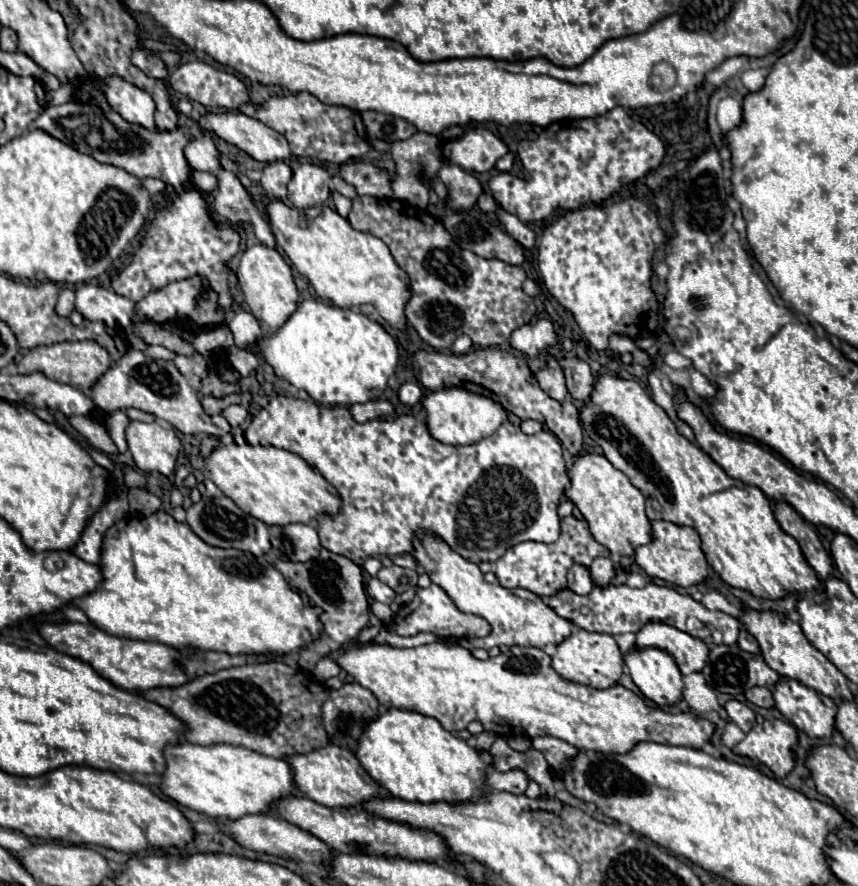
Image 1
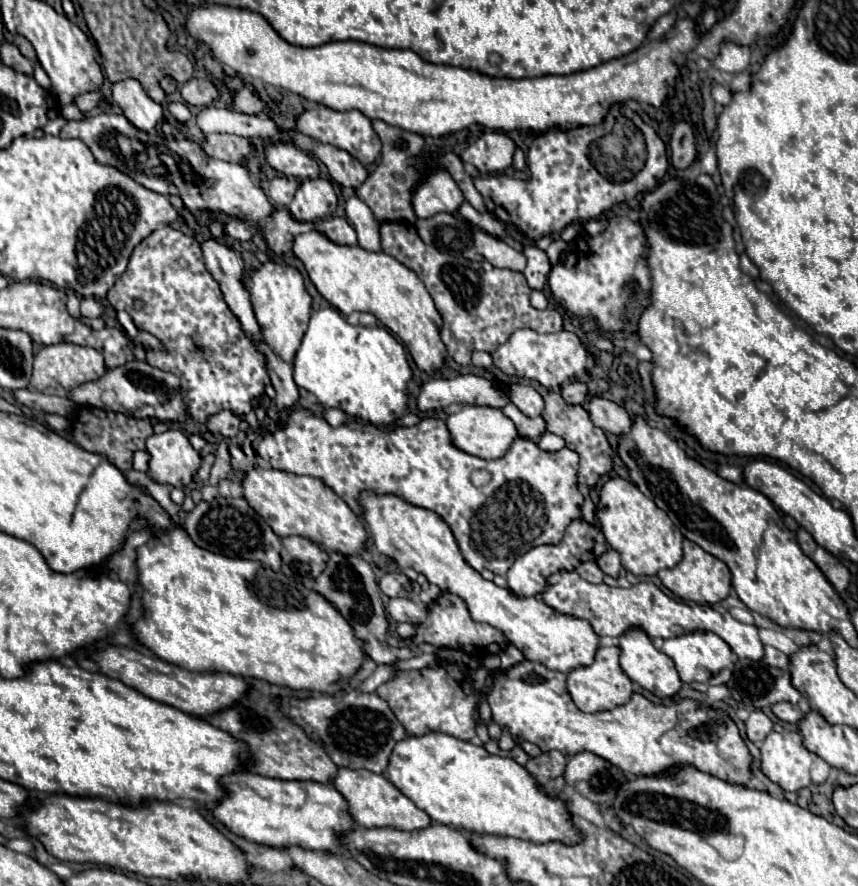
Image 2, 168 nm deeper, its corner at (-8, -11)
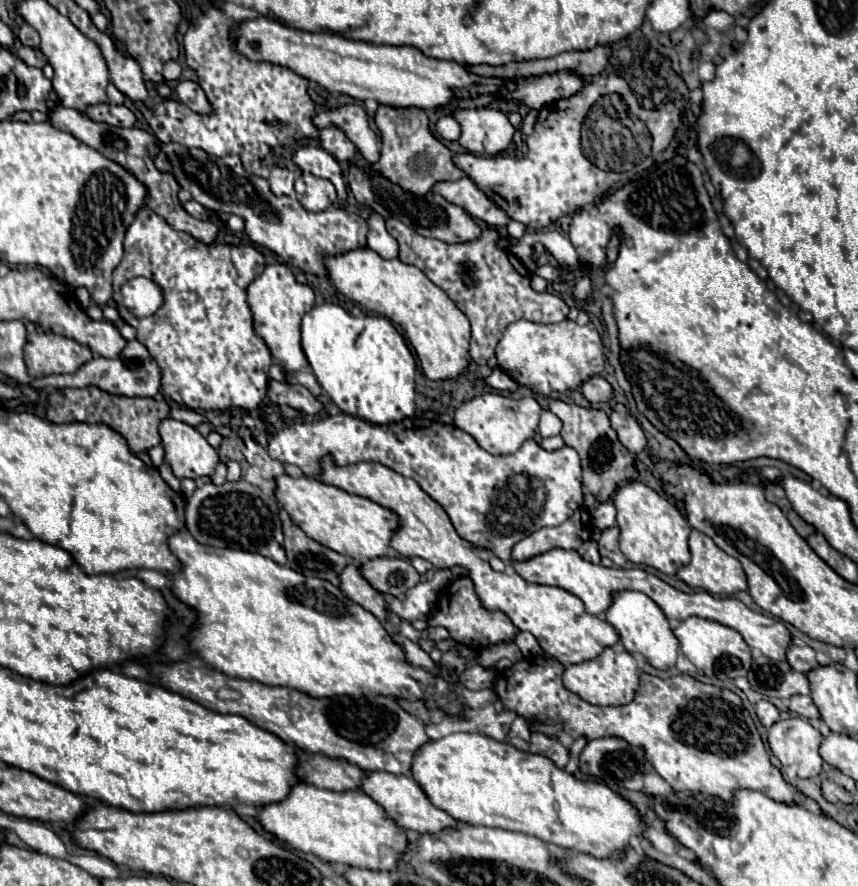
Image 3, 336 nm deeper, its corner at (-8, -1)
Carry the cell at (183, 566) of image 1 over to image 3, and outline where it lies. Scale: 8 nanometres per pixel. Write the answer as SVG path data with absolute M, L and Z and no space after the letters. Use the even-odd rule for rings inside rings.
M180 529L168 541L170 551L180 559L180 573L170 575L174 581L174 595L194 607L200 615L198 629L190 635L192 649L218 671L258 681L270 687L298 689L310 697L394 697L406 701L424 701L428 709L442 709L452 719L466 715L462 697L436 673L410 665L402 645L394 643L382 623L356 601L342 595L342 591L322 579L304 577L290 567L278 565L258 553L216 549L200 545L188 529Z

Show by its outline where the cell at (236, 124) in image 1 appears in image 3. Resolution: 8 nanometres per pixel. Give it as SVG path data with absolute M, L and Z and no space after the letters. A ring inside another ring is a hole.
M302 145L294 153L294 163L302 171L308 171L316 177L332 181L336 191L338 191L338 201L346 199L348 187L346 187L346 179L342 175L342 167L328 151L320 149L320 147L314 147L314 145Z

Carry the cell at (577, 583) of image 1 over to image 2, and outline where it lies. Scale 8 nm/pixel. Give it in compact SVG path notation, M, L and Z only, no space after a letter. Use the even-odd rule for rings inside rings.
M594 561L582 563L582 565L576 569L576 573L578 573L582 579L586 579L588 583L594 583L594 585L598 585L598 583L604 579L604 573L600 571L600 567L598 567Z

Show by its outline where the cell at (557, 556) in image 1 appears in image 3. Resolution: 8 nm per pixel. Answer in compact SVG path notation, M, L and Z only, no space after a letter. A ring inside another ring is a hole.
M578 509L576 515L570 517L568 521L564 521L562 525L538 529L538 531L530 533L528 537L524 537L522 541L518 541L518 545L514 545L514 549L512 549L512 557L518 561L524 561L528 557L540 555L554 547L578 549L584 543L586 525L592 525L590 515L586 513L586 509Z

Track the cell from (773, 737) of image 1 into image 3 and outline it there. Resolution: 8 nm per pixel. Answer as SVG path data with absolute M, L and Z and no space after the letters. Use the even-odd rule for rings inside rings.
M800 717L776 721L768 731L768 745L782 765L796 767L798 777L816 777L822 773L822 757L818 747L822 735Z

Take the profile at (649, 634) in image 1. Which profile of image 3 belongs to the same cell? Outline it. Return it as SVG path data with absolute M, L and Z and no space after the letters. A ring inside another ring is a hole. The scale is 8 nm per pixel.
M688 617L688 619L682 621L680 627L674 629L674 635L678 637L684 655L698 669L702 669L708 677L736 679L736 677L746 677L748 671L752 669L750 647L742 639L742 635L732 627L726 627L726 625L718 623L718 621L708 621L708 619L700 619L700 617Z

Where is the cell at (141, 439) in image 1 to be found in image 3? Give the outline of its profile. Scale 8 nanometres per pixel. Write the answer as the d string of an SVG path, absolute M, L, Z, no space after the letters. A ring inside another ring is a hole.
M164 419L160 423L160 437L166 451L166 461L178 479L198 479L204 475L214 475L220 463L218 451L190 425Z

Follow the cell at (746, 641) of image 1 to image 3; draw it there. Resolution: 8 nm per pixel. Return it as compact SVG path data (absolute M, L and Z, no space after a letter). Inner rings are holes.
M792 645L792 649L788 649L786 661L790 663L792 669L796 669L800 673L808 673L808 671L818 667L816 653L814 653L812 647L796 647L796 645Z

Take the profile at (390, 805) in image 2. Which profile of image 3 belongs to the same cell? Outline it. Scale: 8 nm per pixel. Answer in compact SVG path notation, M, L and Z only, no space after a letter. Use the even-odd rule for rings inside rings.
M372 771L362 781L362 791L368 797L372 797L376 803L380 803L384 807L386 815L404 829L410 829L416 833L438 835L444 829L458 827L458 821L454 817L450 817L446 811L432 805L428 795L422 791L422 787L410 775L392 775L392 773L384 773L384 771Z

